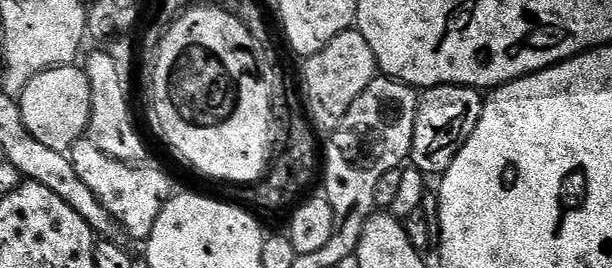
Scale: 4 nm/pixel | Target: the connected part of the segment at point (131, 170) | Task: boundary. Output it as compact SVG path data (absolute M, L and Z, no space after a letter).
M85 137L79 139L73 145L70 158L74 165L74 173L86 181L90 193L106 205L106 209L116 218L125 232L128 231L134 238L147 241L154 229L154 221L158 221L158 213L162 213L165 203L170 198L168 191L168 179L156 167L149 165L133 165L123 163L98 149L91 139Z

